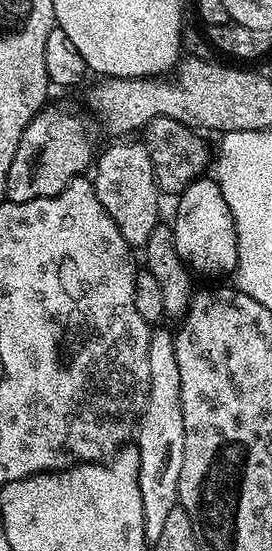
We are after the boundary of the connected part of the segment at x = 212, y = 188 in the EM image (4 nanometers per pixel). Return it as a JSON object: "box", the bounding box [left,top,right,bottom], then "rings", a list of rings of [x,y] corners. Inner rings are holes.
{"box":[172,178,238,276],"rings":[[[199,178],[177,197],[178,213],[172,219],[174,237],[176,238],[176,254],[189,267],[191,273],[202,276],[226,276],[233,273],[238,265],[238,235],[232,218],[232,210],[228,210],[228,202],[224,202],[224,194],[220,190],[217,179]]]}

